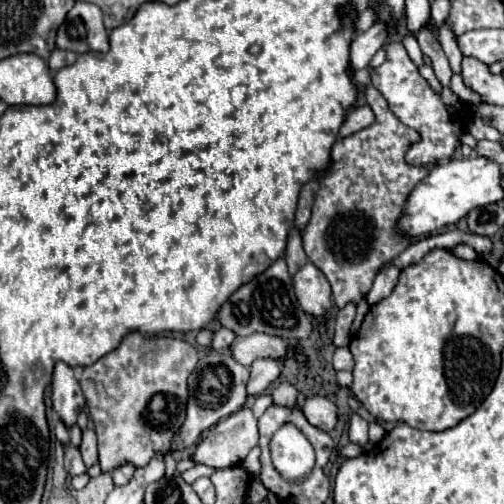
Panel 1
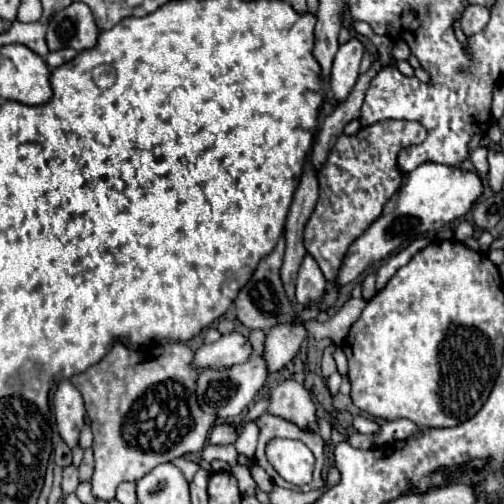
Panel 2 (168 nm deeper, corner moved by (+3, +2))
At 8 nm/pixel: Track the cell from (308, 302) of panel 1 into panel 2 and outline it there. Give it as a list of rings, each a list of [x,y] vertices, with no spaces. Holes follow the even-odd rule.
[[[306,255],[296,279],[296,301],[300,305],[308,305],[310,301],[318,301],[324,295],[324,291],[326,291],[326,279],[322,277],[322,271],[314,261],[314,257]]]

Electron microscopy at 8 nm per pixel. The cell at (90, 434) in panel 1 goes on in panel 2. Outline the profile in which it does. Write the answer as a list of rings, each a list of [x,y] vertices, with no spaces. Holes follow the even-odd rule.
[[[88,449],[84,453],[84,461],[80,465],[80,481],[86,483],[92,479],[92,473],[94,473],[94,457],[92,457],[92,449]]]

